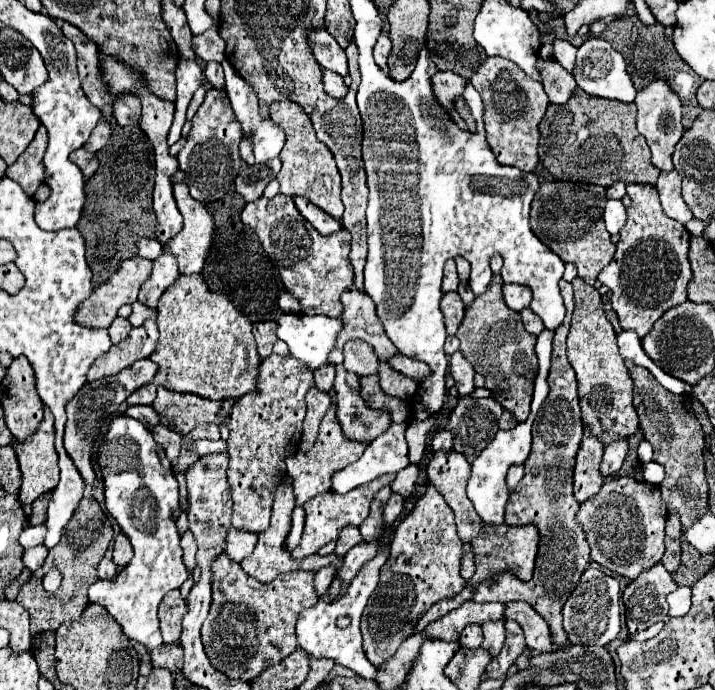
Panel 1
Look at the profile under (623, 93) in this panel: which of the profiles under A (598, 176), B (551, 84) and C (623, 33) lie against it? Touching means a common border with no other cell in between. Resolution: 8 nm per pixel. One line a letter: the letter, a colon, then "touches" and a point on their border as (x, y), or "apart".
A: touches (603, 97)
B: touches (574, 79)
C: touches (624, 60)

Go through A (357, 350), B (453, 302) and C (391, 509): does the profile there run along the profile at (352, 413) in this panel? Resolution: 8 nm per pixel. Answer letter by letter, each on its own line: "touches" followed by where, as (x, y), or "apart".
A: touches (349, 371)
B: apart
C: apart

